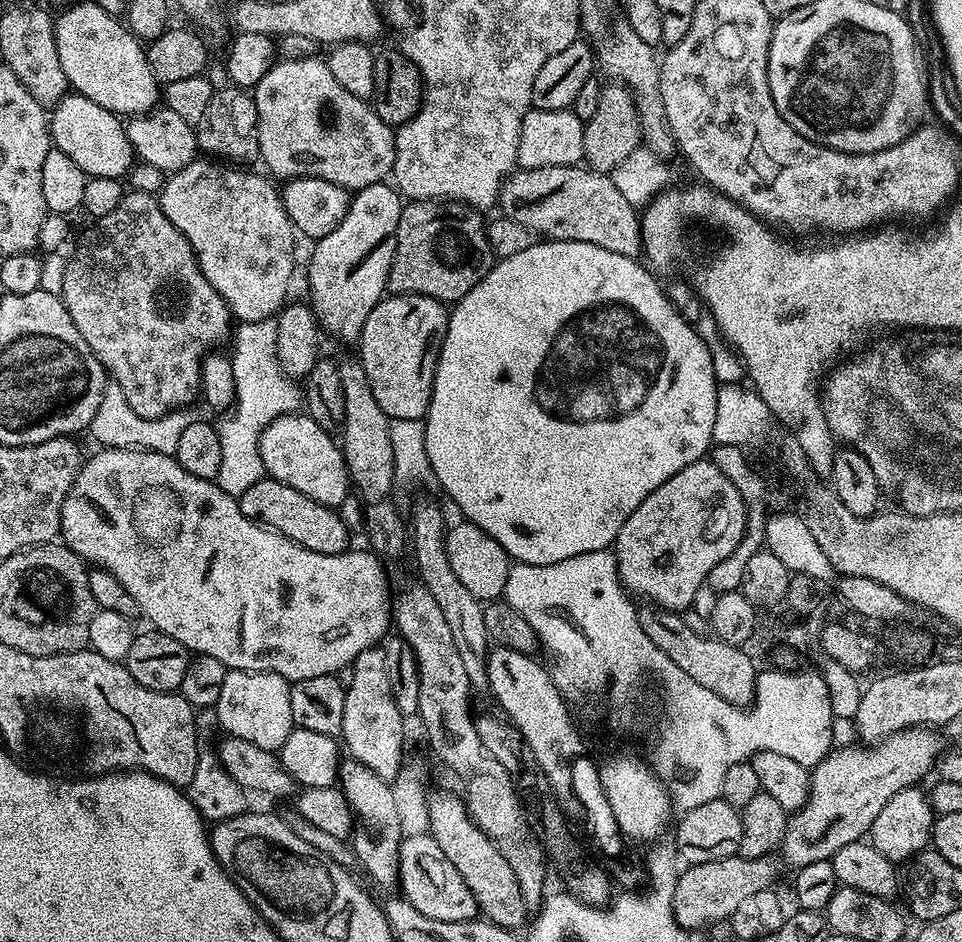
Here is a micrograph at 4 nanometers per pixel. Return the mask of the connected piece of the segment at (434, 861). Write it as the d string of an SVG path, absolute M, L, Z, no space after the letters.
M421 830L405 835L400 842L400 882L398 885L403 899L418 910L418 914L426 914L426 918L434 918L438 922L466 922L475 920L478 909L474 902L474 894L470 894L470 886L462 879L462 874L450 863L450 858L442 854L438 842L427 831Z

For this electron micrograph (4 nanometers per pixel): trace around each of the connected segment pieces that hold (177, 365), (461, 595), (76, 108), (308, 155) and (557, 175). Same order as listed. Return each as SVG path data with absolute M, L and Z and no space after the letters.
M129 191L122 198L122 202L118 202L118 206L114 206L114 210L110 210L110 214L99 217L93 224L96 225L86 229L84 237L77 242L72 256L67 257L68 265L62 278L60 299L64 301L70 318L74 318L74 326L78 326L78 334L82 334L82 338L86 338L86 346L90 346L90 350L104 367L105 373L110 374L111 383L119 386L122 394L126 394L126 402L130 402L134 414L138 414L142 418L162 418L167 412L187 409L189 407L187 404L192 399L197 399L198 393L201 391L200 367L204 357L213 350L219 349L221 347L219 344L224 339L226 339L225 341L229 339L228 323L233 323L234 320L232 311L228 309L228 304L218 294L218 290L214 290L214 286L210 286L210 282L206 282L206 274L202 274L190 242L186 242L186 238L178 230L178 226L174 226L174 222L170 222L170 218L166 218L156 196L145 192Z
M420 504L410 516L410 548L416 551L416 572L419 583L423 584L430 594L434 594L434 602L442 610L446 622L450 622L450 635L454 637L454 646L458 646L458 655L466 670L466 678L473 689L484 690L488 687L488 653L490 639L483 622L484 604L454 575L450 567L450 558L446 558L446 538L448 528L444 524L444 512L436 504Z
M79 94L63 96L51 109L48 132L55 148L71 158L87 177L120 180L133 166L134 153L125 121L98 106L98 102L90 102L90 98Z
M315 55L299 57L297 60L281 59L273 64L271 70L257 82L254 89L254 99L257 106L257 132L258 142L260 143L259 159L264 160L265 169L272 173L276 168L305 168L309 174L315 174L323 178L323 180L332 180L335 184L341 184L343 188L351 189L352 184L355 186L363 186L365 184L379 184L391 173L394 166L394 158L396 157L396 133L393 125L382 122L382 118L378 118L378 114L373 110L368 100L358 98L354 94L350 94L350 90L344 89L334 79L334 74L330 74L330 66L327 59L320 58L315 60Z
M567 164L562 167L538 167L515 169L500 188L498 208L501 215L526 226L534 234L554 240L590 242L602 246L602 250L614 250L614 254L626 254L636 258L641 255L640 218L637 205L626 202L625 196L614 186L611 175L594 172L587 166Z

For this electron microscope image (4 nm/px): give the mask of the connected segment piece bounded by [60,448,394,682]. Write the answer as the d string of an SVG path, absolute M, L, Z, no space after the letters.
M100 448L92 457L80 465L72 489L66 494L60 511L60 536L63 543L71 548L81 560L89 565L105 568L126 586L130 598L140 607L140 616L148 619L153 629L164 632L170 638L182 642L189 653L218 658L225 668L238 672L273 672L290 682L302 678L334 676L342 666L352 664L362 650L377 647L385 639L384 624L391 625L394 620L394 592L388 589L388 576L384 573L385 561L371 550L352 552L345 550L338 554L318 554L298 546L281 532L255 524L246 514L242 514L240 501L226 494L219 483L206 478L194 478L182 470L175 455L167 456L157 452L144 452L140 448Z

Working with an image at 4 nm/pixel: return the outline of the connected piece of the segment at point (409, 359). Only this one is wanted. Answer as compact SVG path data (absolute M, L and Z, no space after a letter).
M388 294L378 302L378 306L374 306L374 310L370 310L370 318L366 318L366 326L362 326L360 331L358 359L366 370L370 390L374 390L374 398L378 406L382 406L389 421L398 419L423 421L427 417L428 407L432 401L436 363L440 357L440 347L446 338L449 315L449 309L441 301L422 294L401 296Z

